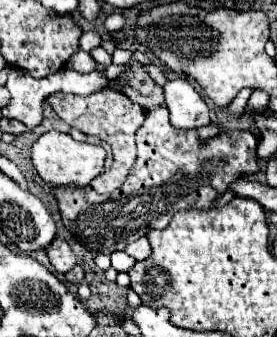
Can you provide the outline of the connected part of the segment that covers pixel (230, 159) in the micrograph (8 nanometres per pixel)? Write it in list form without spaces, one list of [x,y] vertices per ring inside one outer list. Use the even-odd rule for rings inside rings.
[[[166,106],[150,110],[146,122],[136,132],[138,156],[120,190],[114,190],[114,194],[106,196],[102,202],[102,196],[94,190],[52,188],[62,224],[90,252],[112,254],[124,250],[130,242],[138,240],[140,234],[168,226],[172,214],[180,210],[212,208],[212,204],[228,190],[228,182],[260,170],[254,150],[254,134],[248,130],[224,132],[220,136],[220,146],[212,146],[220,150],[212,150],[214,154],[208,156],[208,162],[200,160],[204,144],[206,142],[196,134],[196,130],[176,130],[168,120]],[[216,152],[220,154],[216,156]]]

